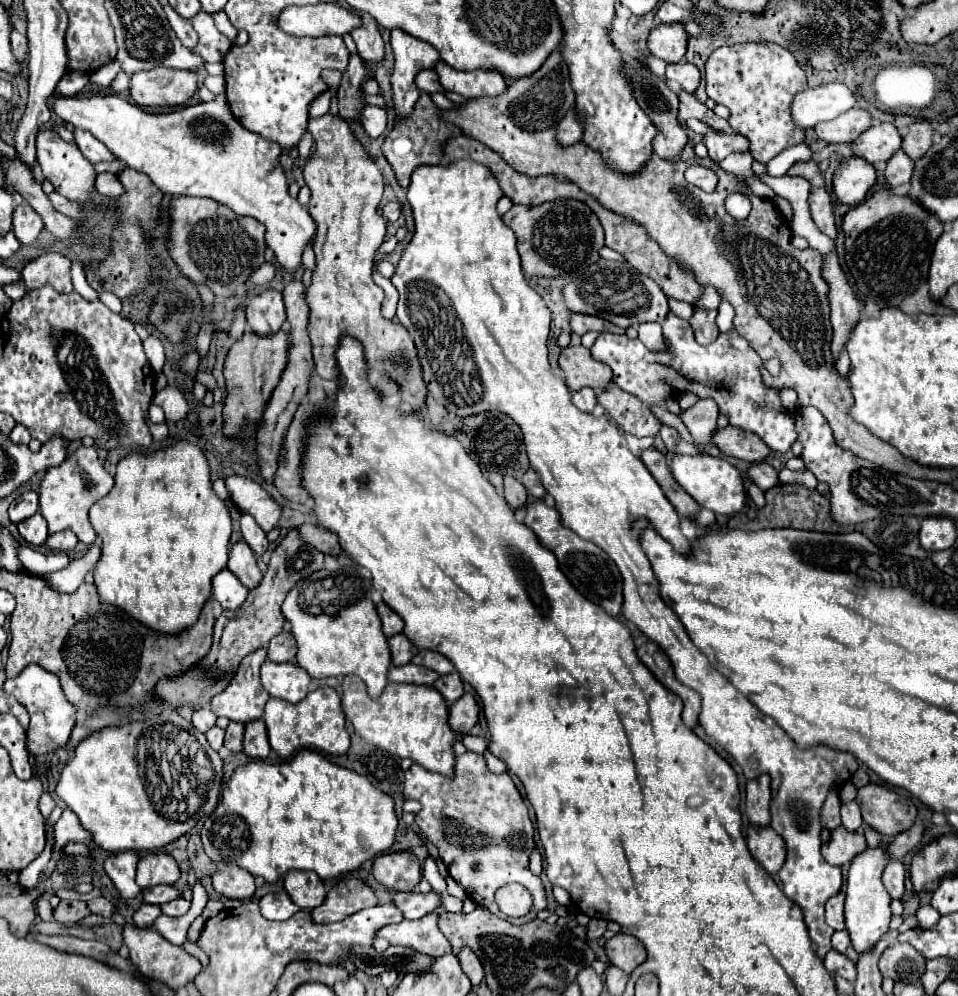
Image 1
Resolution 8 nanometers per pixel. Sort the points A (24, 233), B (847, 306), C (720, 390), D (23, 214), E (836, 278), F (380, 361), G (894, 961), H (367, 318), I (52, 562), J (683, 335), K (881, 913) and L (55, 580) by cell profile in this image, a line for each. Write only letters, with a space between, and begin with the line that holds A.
A D
B E
C J
F H
G
I
K
L

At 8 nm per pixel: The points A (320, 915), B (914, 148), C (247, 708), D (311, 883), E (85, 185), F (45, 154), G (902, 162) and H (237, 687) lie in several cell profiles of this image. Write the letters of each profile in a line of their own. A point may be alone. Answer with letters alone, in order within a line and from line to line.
A
B
C H
D
E F
G

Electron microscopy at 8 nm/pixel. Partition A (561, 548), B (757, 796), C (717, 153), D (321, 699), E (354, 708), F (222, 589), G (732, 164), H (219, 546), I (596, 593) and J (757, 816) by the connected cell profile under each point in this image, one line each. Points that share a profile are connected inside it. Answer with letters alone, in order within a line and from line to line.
A I
B J
C
D
E
F
G
H

